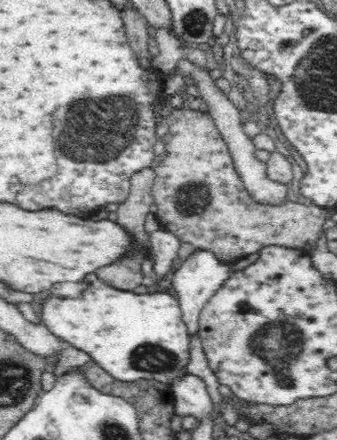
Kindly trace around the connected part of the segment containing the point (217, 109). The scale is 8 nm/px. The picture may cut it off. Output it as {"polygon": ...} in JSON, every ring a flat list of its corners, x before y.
{"polygon":[[180,61,176,67,184,74,192,76,194,81,196,81,200,97,204,99,207,105,206,110,213,117,213,121,217,125,222,139,225,139,229,147,229,153,232,155,232,159,234,159,234,166,238,167,238,175,242,175,242,181,244,181,246,189,251,195,254,195,253,198,261,200,262,203,282,203,284,199,287,199,289,186,284,183,272,181,267,176,267,167,255,157,255,147,252,139,245,134,242,128,239,108,215,85,215,80,211,78,209,71,199,69,188,61]]}

